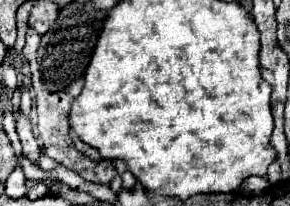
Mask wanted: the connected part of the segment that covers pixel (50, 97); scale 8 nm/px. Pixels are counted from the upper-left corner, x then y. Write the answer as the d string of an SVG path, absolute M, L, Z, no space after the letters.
M32 30L26 32L26 46L24 46L24 58L29 65L30 72L32 73L32 88L34 94L36 94L36 110L38 115L38 134L40 134L40 140L44 144L44 154L54 158L56 162L60 162L62 166L82 174L84 180L90 180L90 182L96 182L96 184L110 184L112 178L118 174L114 170L114 166L110 164L110 160L100 160L100 162L94 162L90 158L86 158L82 152L78 152L74 148L74 142L70 138L70 126L68 126L68 114L70 114L70 106L72 106L72 100L80 94L82 90L82 80L74 80L74 84L70 84L70 88L66 88L66 92L46 92L46 88L42 88L42 80L40 80L40 70L38 70L38 64L36 64L36 50L40 46L40 36Z

